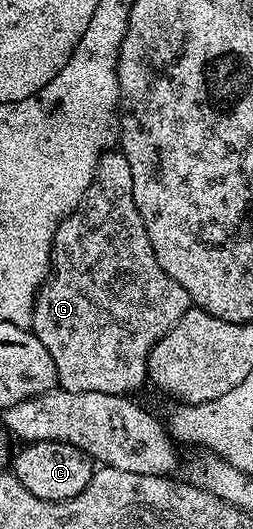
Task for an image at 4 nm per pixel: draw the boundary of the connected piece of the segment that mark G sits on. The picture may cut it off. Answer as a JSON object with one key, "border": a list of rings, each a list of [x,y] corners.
{"border":[[[122,150],[104,151],[95,167],[93,181],[85,193],[85,197],[79,203],[79,208],[72,215],[65,216],[57,229],[55,244],[51,246],[51,274],[47,282],[39,288],[39,295],[35,298],[35,308],[31,314],[30,330],[34,331],[35,336],[41,341],[41,345],[45,345],[45,349],[49,349],[49,357],[53,357],[58,386],[62,390],[72,391],[75,395],[86,391],[126,396],[135,393],[131,391],[137,390],[142,383],[148,382],[147,358],[153,345],[157,345],[157,341],[161,341],[161,337],[165,337],[165,333],[169,333],[169,329],[173,329],[173,325],[177,325],[177,321],[181,321],[181,317],[191,306],[193,304],[189,293],[185,289],[181,289],[181,285],[177,285],[177,281],[173,281],[173,277],[169,277],[169,273],[165,273],[165,269],[161,269],[161,265],[157,265],[153,245],[149,241],[147,230],[141,221],[141,213],[137,209],[137,201],[133,201],[133,173],[129,161],[123,155]]]}

